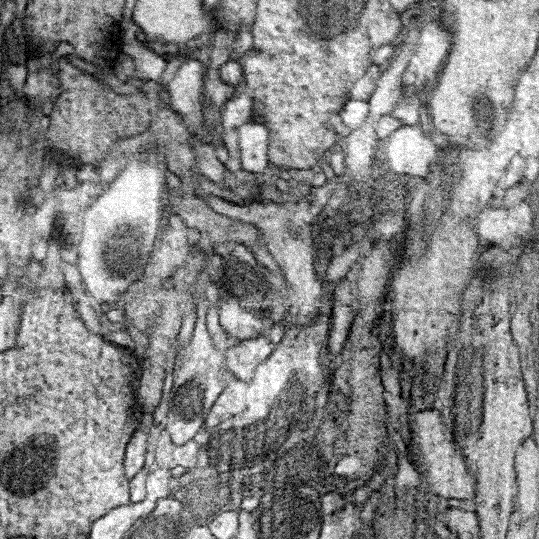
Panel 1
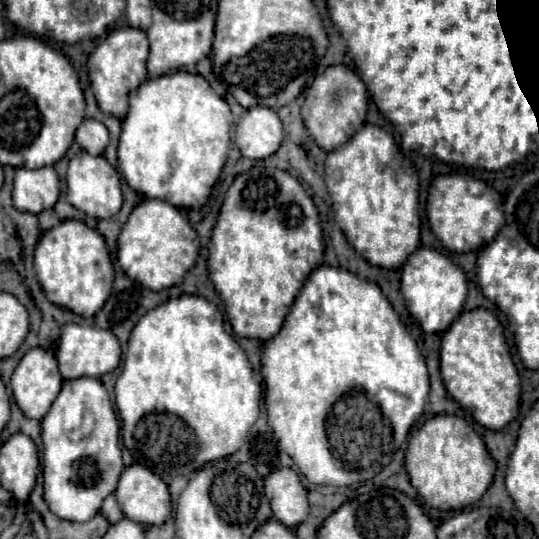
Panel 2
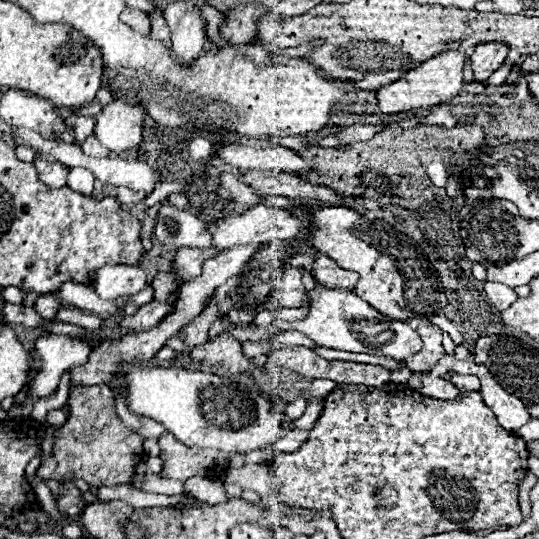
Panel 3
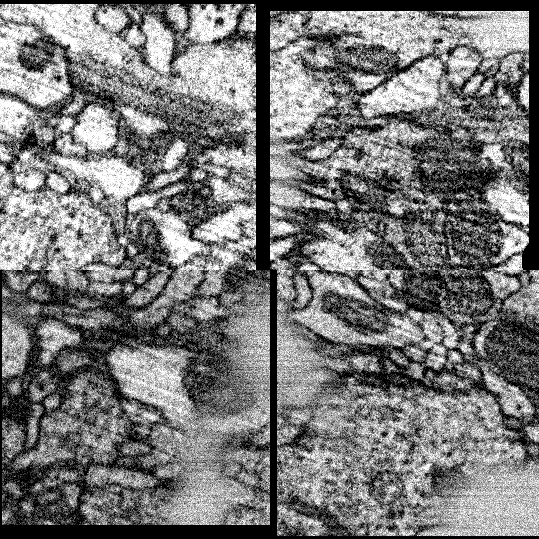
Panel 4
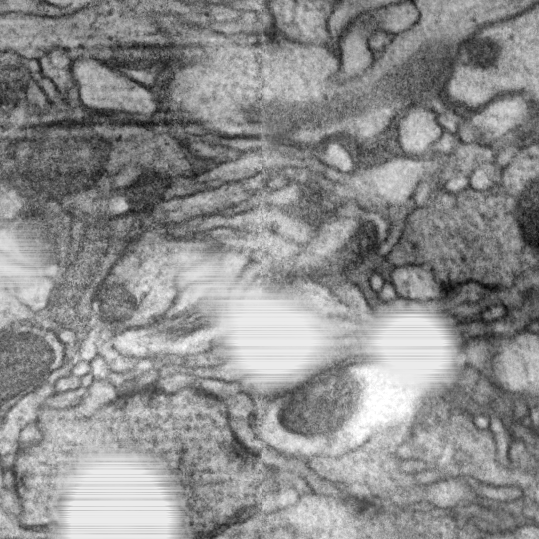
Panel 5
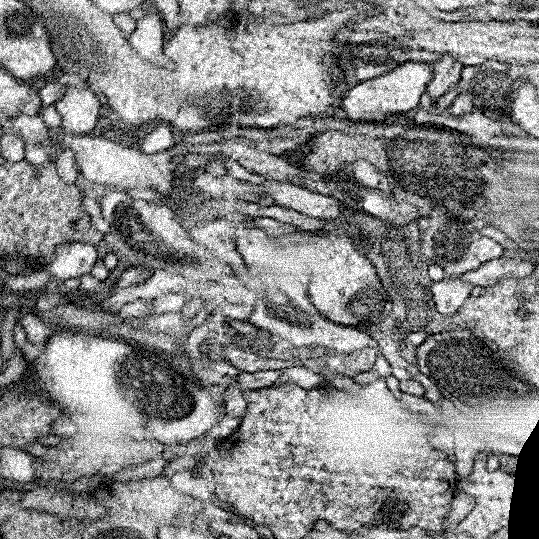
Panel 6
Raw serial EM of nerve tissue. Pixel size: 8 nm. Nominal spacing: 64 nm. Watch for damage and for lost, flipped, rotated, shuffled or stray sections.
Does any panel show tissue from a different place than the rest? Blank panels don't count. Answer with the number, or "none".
2

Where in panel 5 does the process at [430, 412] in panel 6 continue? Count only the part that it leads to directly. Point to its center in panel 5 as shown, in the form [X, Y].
[72, 398]

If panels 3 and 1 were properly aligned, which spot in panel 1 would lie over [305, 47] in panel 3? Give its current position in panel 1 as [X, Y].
[479, 340]

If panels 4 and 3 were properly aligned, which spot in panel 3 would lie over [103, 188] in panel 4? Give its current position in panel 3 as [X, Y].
[127, 188]

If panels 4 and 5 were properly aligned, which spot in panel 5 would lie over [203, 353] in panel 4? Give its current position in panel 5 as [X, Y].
[329, 372]

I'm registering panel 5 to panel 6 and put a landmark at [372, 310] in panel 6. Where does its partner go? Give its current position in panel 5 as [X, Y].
[111, 310]

